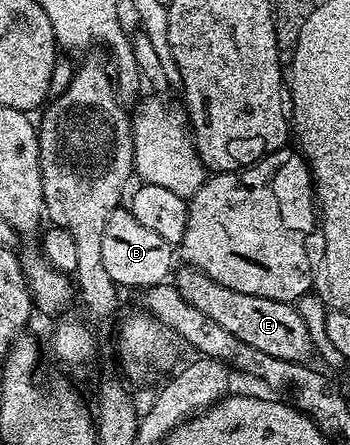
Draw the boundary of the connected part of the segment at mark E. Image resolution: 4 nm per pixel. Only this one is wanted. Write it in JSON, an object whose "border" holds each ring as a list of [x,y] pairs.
{"border":[[[183,264],[181,268],[172,277],[175,288],[192,308],[202,311],[213,322],[220,323],[224,331],[230,331],[257,351],[264,351],[266,355],[275,356],[276,359],[297,363],[309,355],[310,329],[306,326],[305,319],[294,310],[293,304],[256,295],[244,295],[240,291],[232,291],[232,287],[224,287],[208,279],[204,271],[194,269],[191,265]]]}

